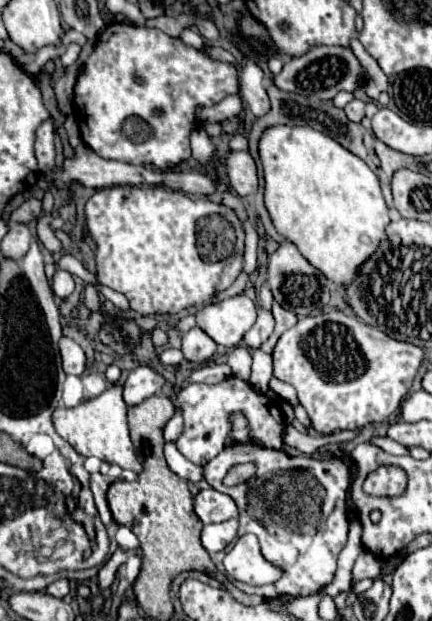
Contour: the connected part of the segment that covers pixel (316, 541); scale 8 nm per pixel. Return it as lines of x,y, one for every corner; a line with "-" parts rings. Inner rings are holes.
233,414
231,422
233,422
231,440
219,456
215,456
209,464
205,464
205,480
215,490
219,490
235,500
235,504
239,508
239,536
253,532
261,542
263,556
269,556
269,560
279,564
285,572
283,578
275,584
265,584
265,586
257,586
257,588
238,581
234,581
233,584
241,592
257,594
265,600
285,596
285,594
287,596
311,596
311,594
319,592
321,588
325,588
327,584
331,584
331,580
335,578
335,570
337,570
337,556
343,550
343,546
347,544
349,520
347,520
345,500
347,500
347,490
351,486
351,470
341,458
335,458
335,456
325,458
325,460
317,460
317,458
309,458
309,456
289,456
281,450
253,446
247,442
247,430
243,426
245,418
241,414
-
241,462
255,462
255,466
257,466
255,476
243,484
227,488
223,484
227,470
235,464
241,464

